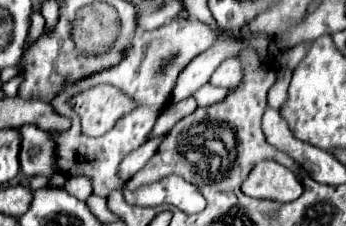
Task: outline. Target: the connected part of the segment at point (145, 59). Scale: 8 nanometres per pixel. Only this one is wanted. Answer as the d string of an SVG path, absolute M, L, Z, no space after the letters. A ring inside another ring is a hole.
M174 18L172 22L144 32L140 36L134 38L132 46L128 48L124 60L114 66L112 70L104 70L100 74L94 74L92 78L84 78L84 82L78 82L76 86L68 86L64 88L50 104L58 110L58 114L66 116L72 120L72 126L68 132L64 134L56 134L56 142L58 142L58 158L60 158L60 172L64 172L66 176L90 176L92 184L94 184L94 194L96 196L108 196L110 190L114 188L122 188L124 180L120 180L116 176L118 164L122 162L122 158L136 150L138 146L142 146L146 142L148 132L152 130L160 110L166 106L168 102L168 94L172 92L172 86L176 82L176 76L180 74L180 70L184 70L184 66L198 54L206 52L214 42L216 42L216 34L220 34L218 30L212 30L206 22L198 20L198 18ZM100 84L112 84L116 88L120 88L122 92L126 92L128 96L132 96L138 102L138 108L124 116L112 132L100 136L100 138L90 138L86 134L80 132L78 126L78 116L74 114L74 110L70 108L68 100L74 98L76 94L100 86Z

